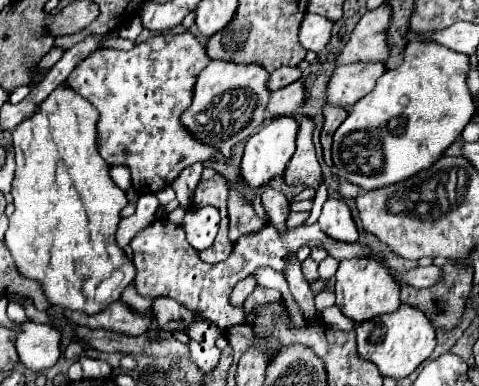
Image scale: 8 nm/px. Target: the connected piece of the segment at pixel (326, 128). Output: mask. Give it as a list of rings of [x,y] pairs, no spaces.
[[[328,105],[328,107],[322,111],[322,115],[324,115],[324,125],[322,125],[322,131],[320,131],[320,143],[322,143],[322,149],[324,149],[324,161],[332,167],[332,159],[330,159],[332,135],[334,135],[334,131],[340,127],[340,123],[346,119],[346,109]]]

